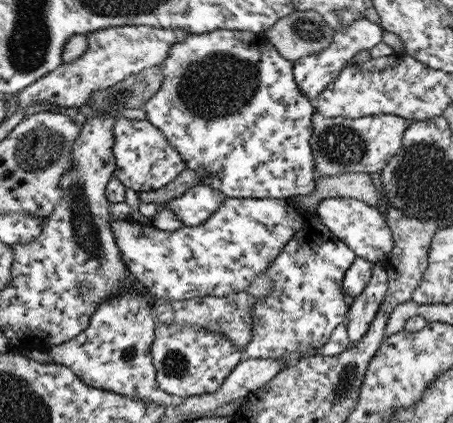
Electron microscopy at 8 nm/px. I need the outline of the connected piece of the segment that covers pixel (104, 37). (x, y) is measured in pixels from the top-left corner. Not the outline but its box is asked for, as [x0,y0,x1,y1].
[21,25,190,112]

